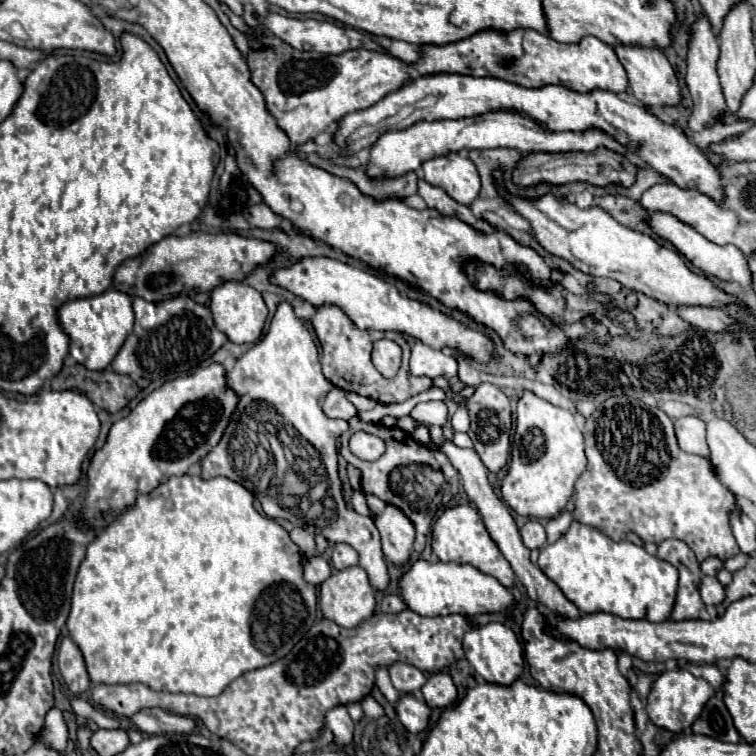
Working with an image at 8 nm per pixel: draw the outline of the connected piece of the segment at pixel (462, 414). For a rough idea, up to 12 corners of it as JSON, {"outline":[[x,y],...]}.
{"outline":[[461,405],[449,419],[453,431],[469,429],[469,415]]}

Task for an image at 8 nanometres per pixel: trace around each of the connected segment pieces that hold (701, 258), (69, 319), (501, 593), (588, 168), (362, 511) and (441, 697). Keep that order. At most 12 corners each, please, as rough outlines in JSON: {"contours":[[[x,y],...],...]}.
{"contours":[[[663,211],[649,227],[693,267],[751,287],[747,255]],[[117,289],[67,301],[59,323],[71,357],[111,365],[133,329],[131,297]],[[415,561],[399,579],[425,617],[517,605],[473,565]],[[599,147],[535,153],[513,173],[517,185],[633,185],[637,165]],[[361,489],[351,495],[351,507],[359,515],[371,515]],[[433,673],[421,687],[425,703],[449,707],[457,689],[447,673]]]}

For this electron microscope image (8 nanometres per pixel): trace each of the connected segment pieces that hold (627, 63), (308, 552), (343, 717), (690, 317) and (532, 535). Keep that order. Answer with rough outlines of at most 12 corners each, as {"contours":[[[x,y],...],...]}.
{"contours":[[[643,45],[613,47],[641,105],[679,105],[667,57]],[[301,527],[291,531],[303,557],[315,555],[315,539]],[[343,705],[327,713],[325,725],[337,745],[353,739],[353,721]],[[675,307],[689,325],[723,331],[733,319],[721,307]],[[527,521],[521,539],[529,549],[545,545],[545,527]]]}

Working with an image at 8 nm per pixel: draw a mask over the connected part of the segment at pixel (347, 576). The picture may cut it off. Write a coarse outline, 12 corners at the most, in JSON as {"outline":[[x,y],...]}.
{"outline":[[359,565],[321,583],[319,607],[339,627],[373,615],[375,589]]}

